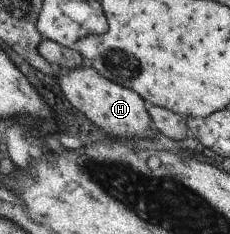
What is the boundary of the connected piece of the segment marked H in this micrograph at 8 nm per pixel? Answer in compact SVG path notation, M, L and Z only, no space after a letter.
M85 64L75 71L61 69L59 85L69 99L69 103L76 107L89 119L109 135L109 137L121 137L121 139L135 139L135 137L151 137L157 130L152 125L152 120L143 104L144 99L131 88L122 86L105 76L102 76L95 68Z

